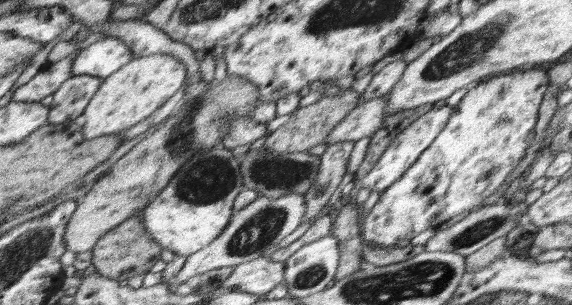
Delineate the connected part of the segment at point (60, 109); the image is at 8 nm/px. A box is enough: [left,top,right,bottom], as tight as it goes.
[47,75,103,124]

